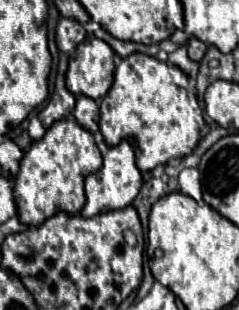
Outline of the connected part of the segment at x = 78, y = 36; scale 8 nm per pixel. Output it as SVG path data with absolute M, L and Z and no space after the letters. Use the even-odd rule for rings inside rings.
M61 17L57 23L57 47L63 53L73 53L77 49L77 45L85 39L87 31L83 29L83 25L75 19L65 19Z

